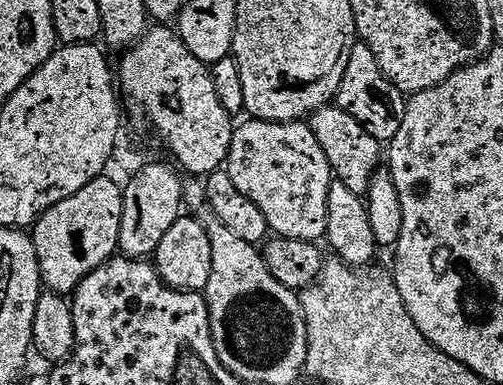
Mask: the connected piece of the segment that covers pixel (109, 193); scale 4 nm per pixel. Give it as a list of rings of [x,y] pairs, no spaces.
[[[98,178],[89,182],[72,197],[57,202],[51,207],[50,212],[40,216],[33,225],[33,239],[37,258],[39,259],[39,274],[44,285],[50,286],[54,291],[63,294],[74,293],[87,275],[103,265],[104,260],[112,259],[117,248],[114,243],[103,240],[100,244],[79,244],[83,232],[79,228],[71,228],[75,220],[71,216],[113,216],[111,236],[117,238],[121,234],[121,220],[119,217],[123,210],[124,189],[111,180]]]

